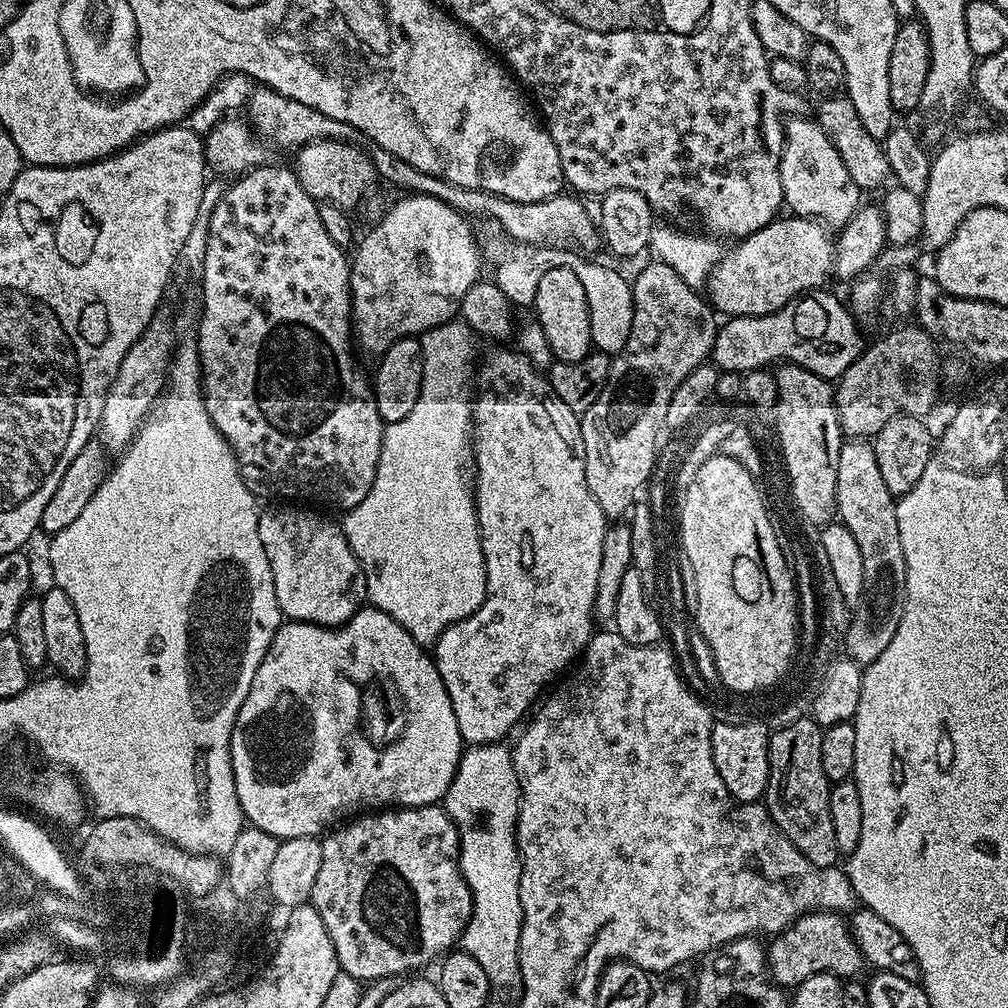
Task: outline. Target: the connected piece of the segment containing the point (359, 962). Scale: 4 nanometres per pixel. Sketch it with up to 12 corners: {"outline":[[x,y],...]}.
{"outline":[[443,807],[329,831],[310,902],[340,970],[400,978],[472,917]]}

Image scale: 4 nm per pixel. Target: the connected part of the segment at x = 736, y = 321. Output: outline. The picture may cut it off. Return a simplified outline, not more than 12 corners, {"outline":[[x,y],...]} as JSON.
{"outline":[[824,291],[729,317],[711,361],[785,362],[829,382],[860,356],[858,322]]}

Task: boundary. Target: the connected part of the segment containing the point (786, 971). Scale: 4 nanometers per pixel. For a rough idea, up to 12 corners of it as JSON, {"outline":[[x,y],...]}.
{"outline":[[805,912],[766,948],[773,984],[866,968],[849,921]]}

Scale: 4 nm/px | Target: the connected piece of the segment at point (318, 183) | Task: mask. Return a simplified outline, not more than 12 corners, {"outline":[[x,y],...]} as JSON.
{"outline":[[312,140],[294,171],[312,200],[352,210],[378,175],[346,140]]}

